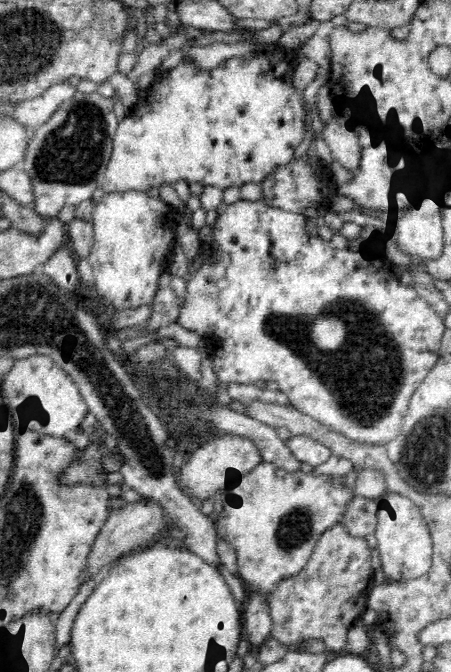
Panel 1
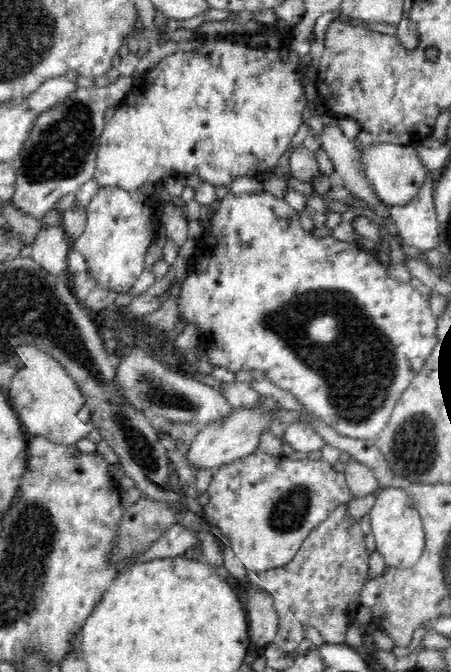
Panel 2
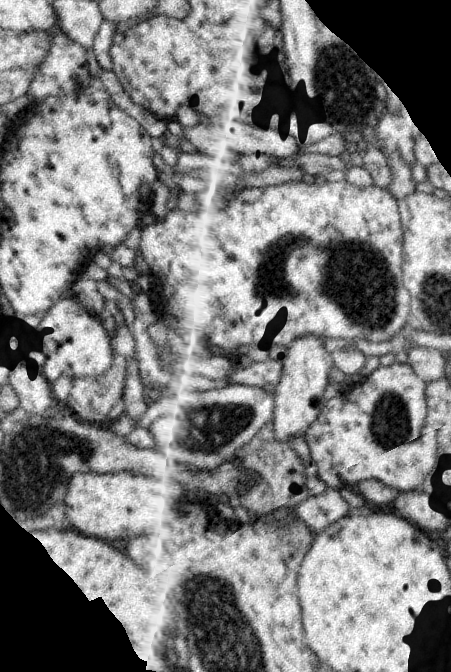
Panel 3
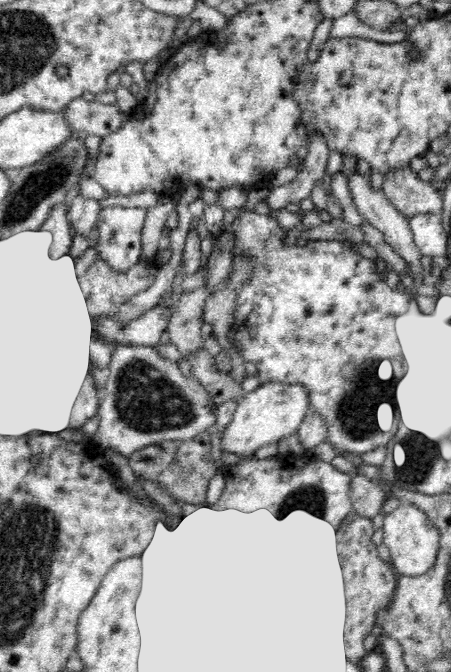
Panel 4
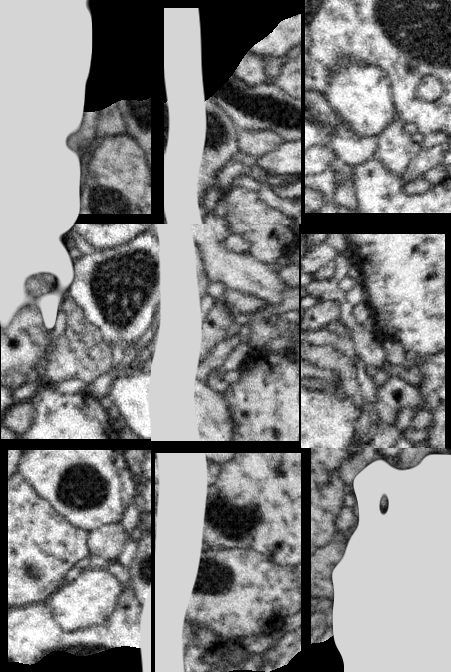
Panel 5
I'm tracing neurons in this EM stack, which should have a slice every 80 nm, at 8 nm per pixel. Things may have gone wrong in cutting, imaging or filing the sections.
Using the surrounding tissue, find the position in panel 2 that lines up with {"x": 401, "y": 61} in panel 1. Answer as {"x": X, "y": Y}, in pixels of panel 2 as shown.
{"x": 394, "y": 52}

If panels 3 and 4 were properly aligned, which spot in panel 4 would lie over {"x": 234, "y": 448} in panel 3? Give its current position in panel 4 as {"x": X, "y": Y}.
{"x": 164, "y": 434}

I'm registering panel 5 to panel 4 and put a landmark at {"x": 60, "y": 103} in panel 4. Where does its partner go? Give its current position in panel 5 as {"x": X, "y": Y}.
{"x": 401, "y": 101}

